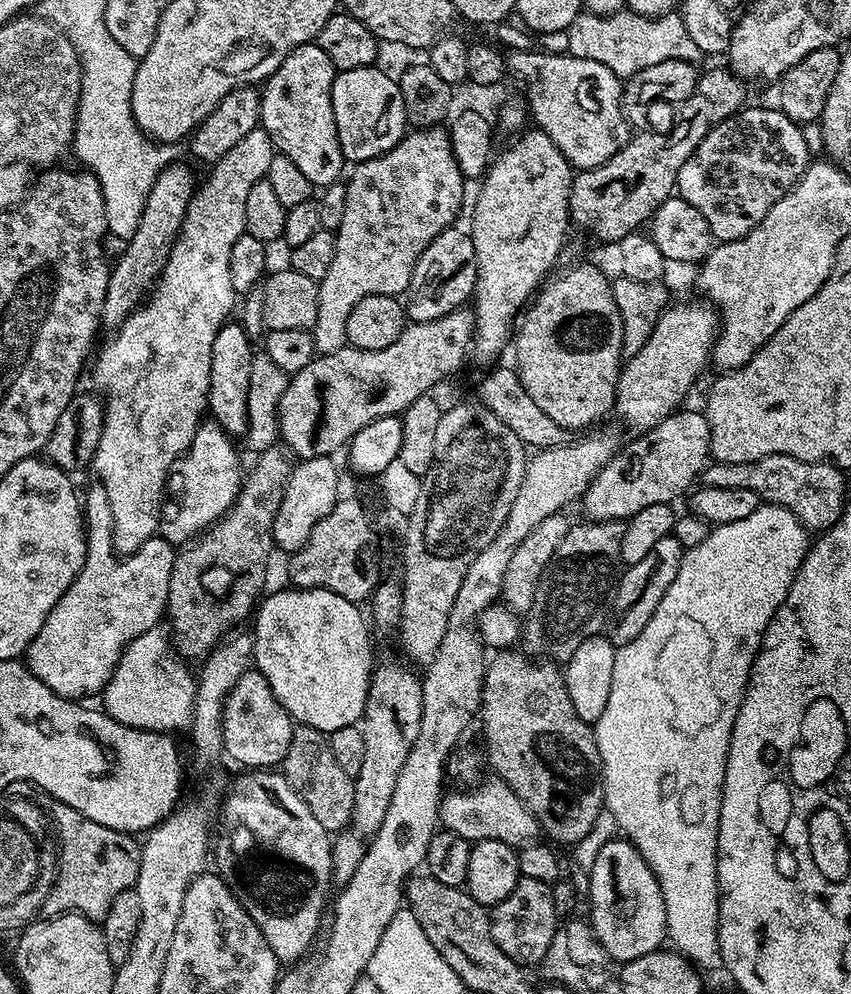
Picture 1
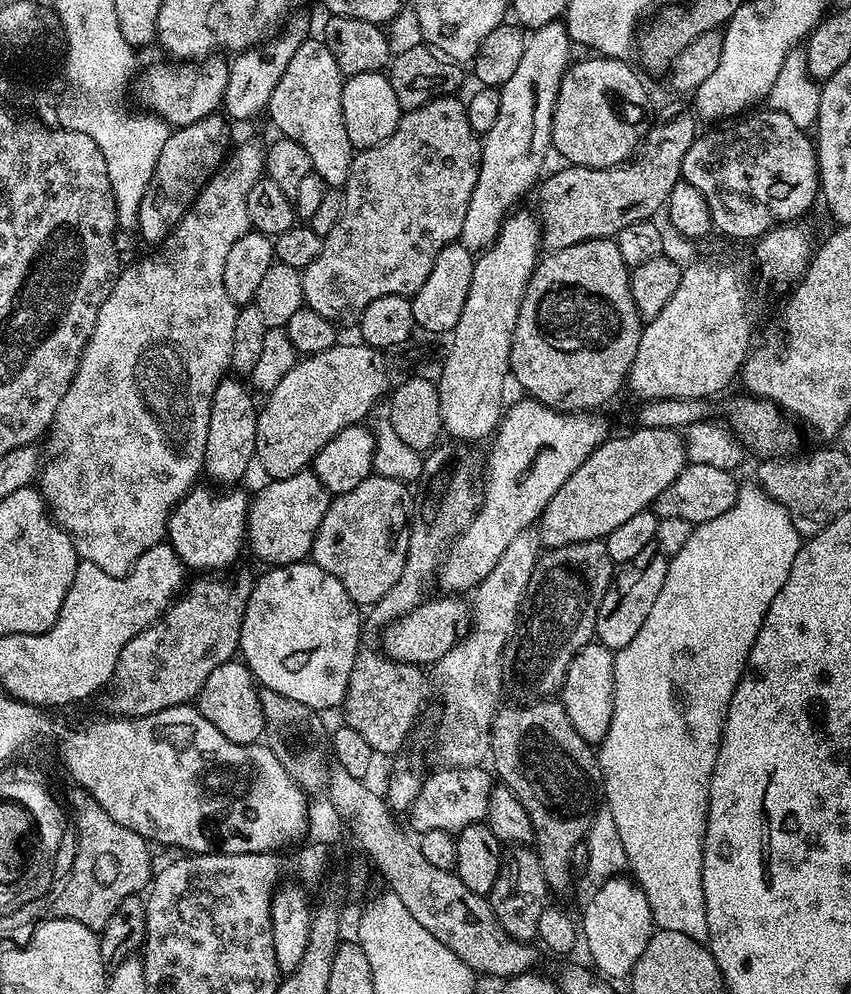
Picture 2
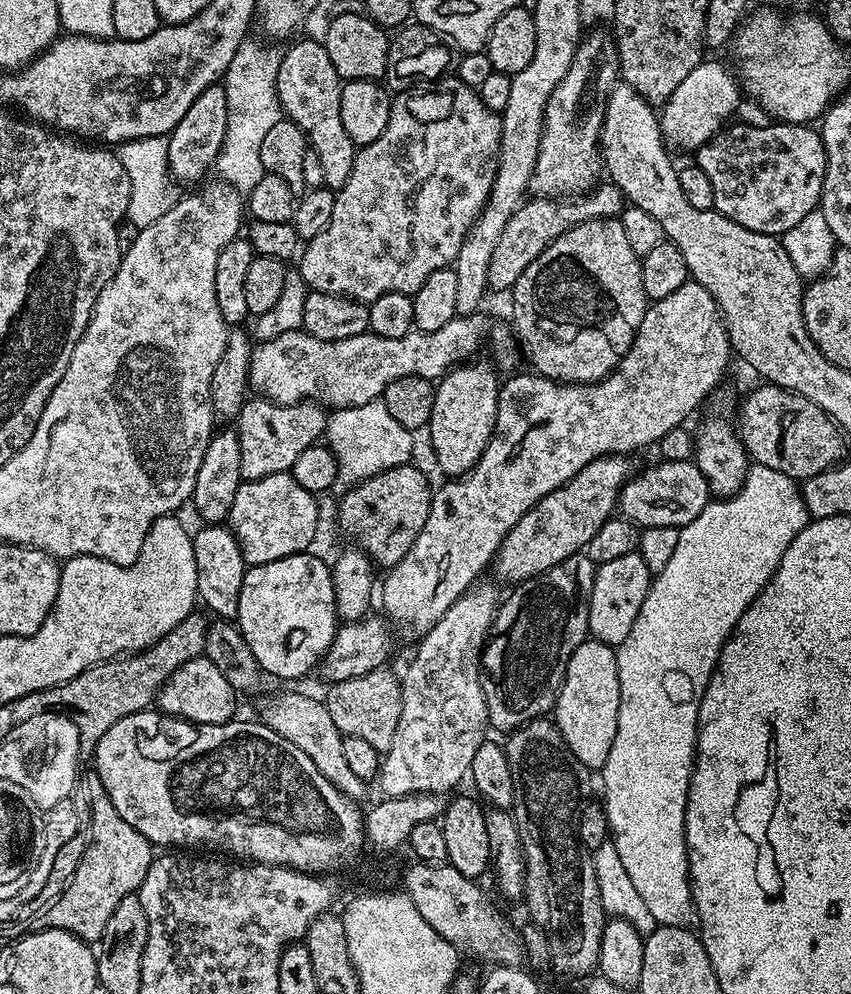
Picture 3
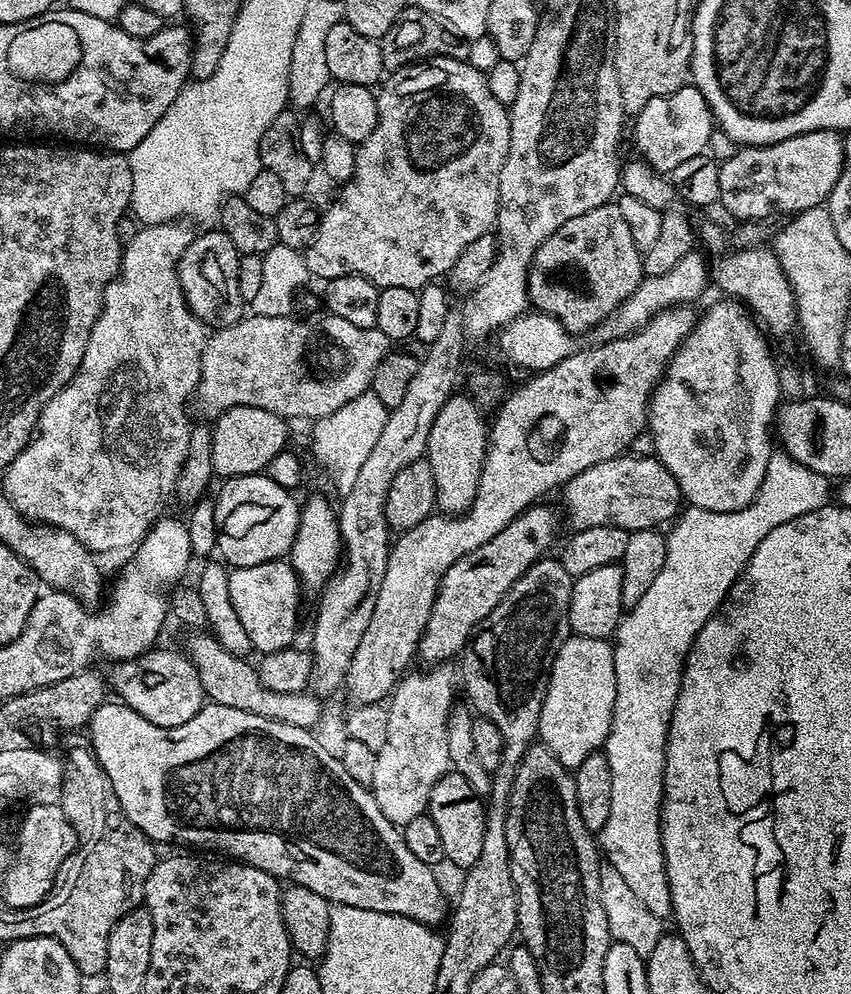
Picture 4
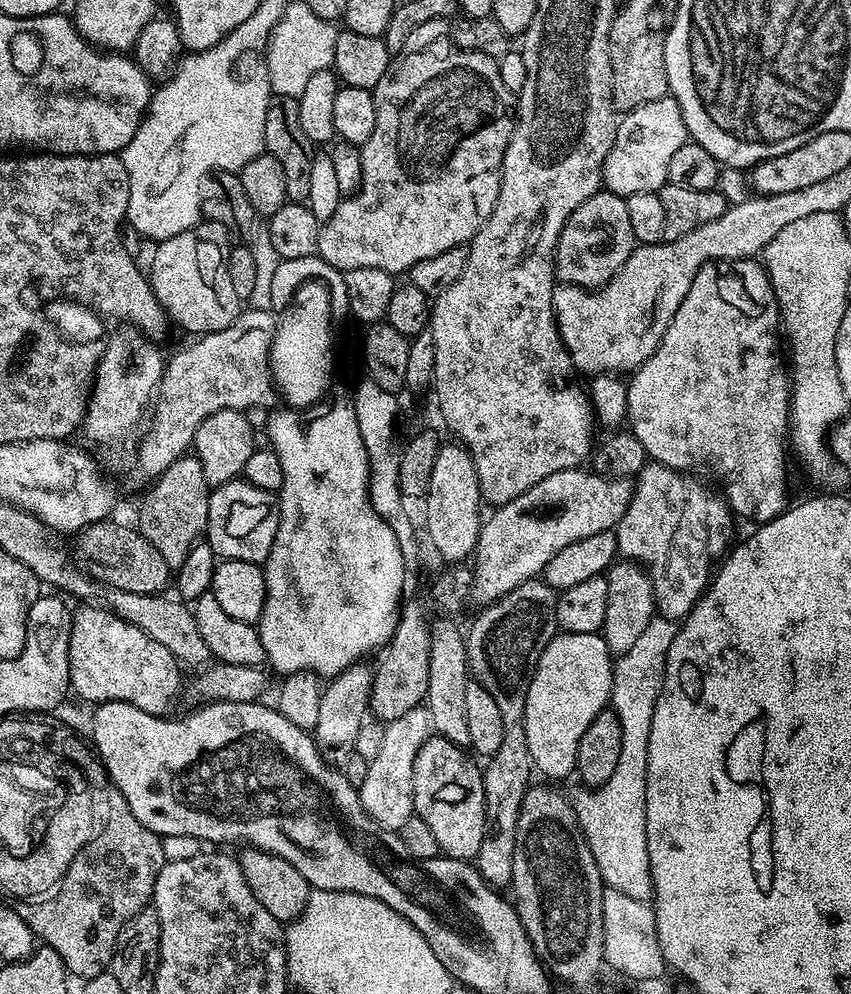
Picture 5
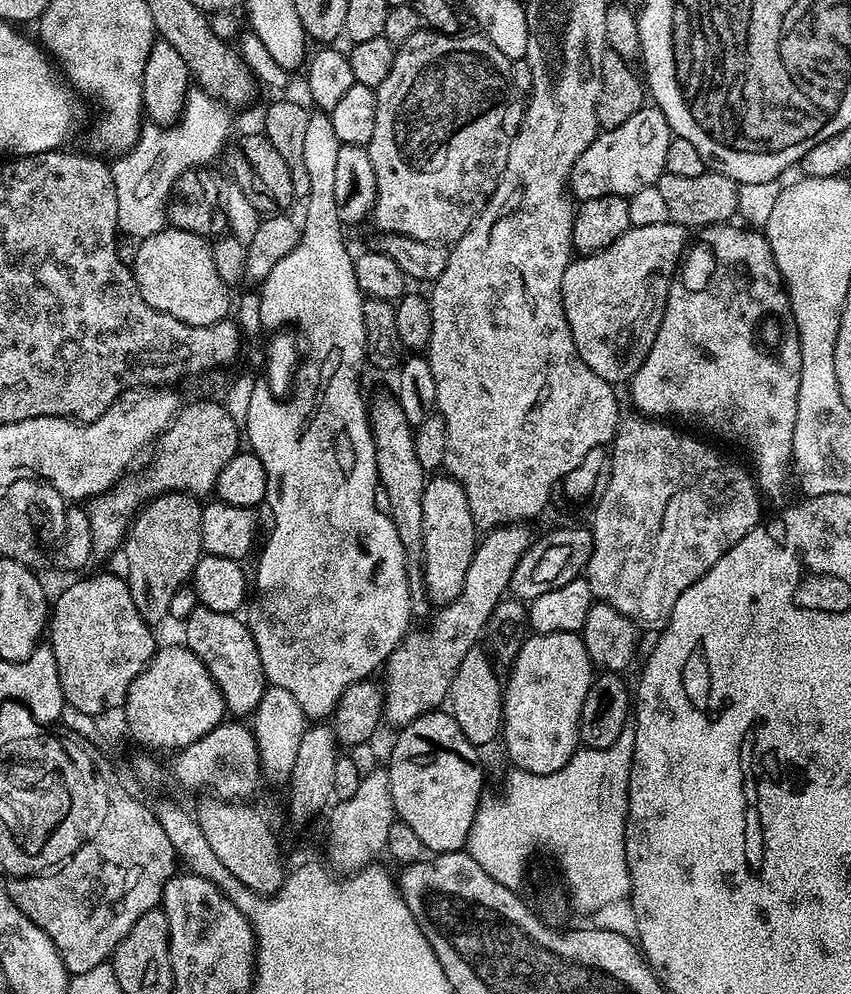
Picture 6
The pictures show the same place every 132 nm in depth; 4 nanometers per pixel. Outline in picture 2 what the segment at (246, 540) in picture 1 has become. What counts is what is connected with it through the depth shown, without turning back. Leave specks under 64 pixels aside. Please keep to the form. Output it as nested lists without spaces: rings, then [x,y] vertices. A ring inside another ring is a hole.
[[[204,574],[196,579],[200,580],[193,584],[191,581],[183,595],[173,600],[150,628],[122,646],[114,674],[106,685],[108,697],[104,700],[113,717],[149,716],[179,704],[192,704],[211,671],[237,655],[253,577],[220,580],[224,578]]]

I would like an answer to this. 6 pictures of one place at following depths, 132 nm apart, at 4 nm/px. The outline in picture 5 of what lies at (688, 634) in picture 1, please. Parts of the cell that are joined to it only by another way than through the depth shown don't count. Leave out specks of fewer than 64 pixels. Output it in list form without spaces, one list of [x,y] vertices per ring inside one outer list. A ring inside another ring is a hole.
[[[659,614],[653,615],[650,623],[646,626],[646,630],[642,630],[642,635],[634,642],[634,646],[630,646],[630,650],[619,653],[615,657],[614,667],[612,670],[612,690],[613,693],[628,692],[628,713],[620,716],[622,738],[621,753],[618,756],[618,764],[614,767],[614,772],[610,775],[609,780],[599,788],[581,787],[581,792],[571,793],[570,803],[573,811],[576,812],[576,820],[580,823],[580,831],[584,833],[584,838],[590,846],[590,854],[594,856],[594,862],[600,871],[600,879],[604,881],[607,887],[614,890],[622,890],[622,894],[630,894],[630,898],[638,898],[639,900],[651,901],[652,895],[652,875],[650,874],[650,860],[646,854],[646,746],[650,742],[650,718],[654,716],[654,706],[656,699],[660,693],[660,683],[664,680],[664,671],[666,670],[666,658],[670,654],[670,642],[674,642],[676,637],[677,625],[673,621]]]

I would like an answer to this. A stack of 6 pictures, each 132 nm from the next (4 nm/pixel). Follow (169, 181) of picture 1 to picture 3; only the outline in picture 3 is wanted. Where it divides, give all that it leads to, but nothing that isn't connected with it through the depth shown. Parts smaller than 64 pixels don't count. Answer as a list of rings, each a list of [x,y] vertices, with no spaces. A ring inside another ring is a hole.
[[[212,84],[186,110],[182,122],[174,126],[167,137],[168,141],[168,175],[173,181],[192,184],[195,180],[203,181],[220,156],[222,142],[226,138],[226,122],[228,121],[228,99],[220,84]]]

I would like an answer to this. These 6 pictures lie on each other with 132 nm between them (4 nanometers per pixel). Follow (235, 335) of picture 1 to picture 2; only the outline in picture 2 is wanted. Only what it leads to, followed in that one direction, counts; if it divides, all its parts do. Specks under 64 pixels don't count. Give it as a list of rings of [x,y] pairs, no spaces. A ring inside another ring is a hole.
[[[234,379],[236,380],[221,380],[218,390],[214,390],[214,402],[210,406],[210,434],[206,434],[204,472],[218,486],[239,485],[240,479],[247,474],[248,467],[256,460],[258,404],[257,401],[252,401],[253,393],[249,385],[243,379]]]

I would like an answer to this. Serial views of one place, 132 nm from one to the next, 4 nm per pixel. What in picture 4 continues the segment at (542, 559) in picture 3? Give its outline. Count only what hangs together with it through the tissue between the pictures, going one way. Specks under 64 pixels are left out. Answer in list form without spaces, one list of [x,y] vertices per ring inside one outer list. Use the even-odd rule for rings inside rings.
[[[540,502],[528,508],[501,532],[494,534],[490,542],[482,542],[478,550],[470,550],[446,570],[436,591],[430,618],[420,635],[418,656],[425,660],[425,665],[436,666],[451,661],[448,660],[451,656],[459,657],[476,626],[483,622],[490,610],[494,610],[494,606],[498,606],[498,602],[502,602],[514,582],[518,582],[534,562],[545,559],[547,552],[544,551],[555,542],[556,527],[560,524],[555,510],[546,505]]]

